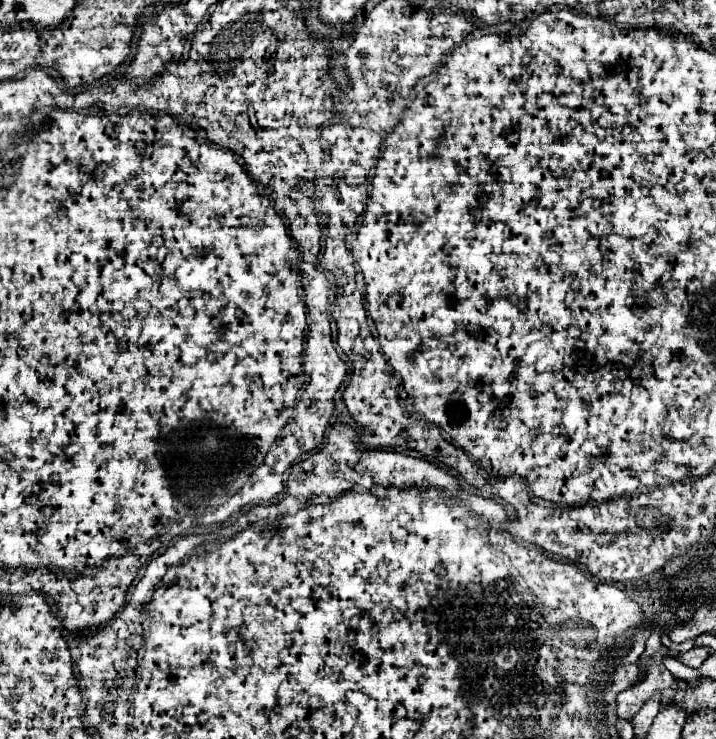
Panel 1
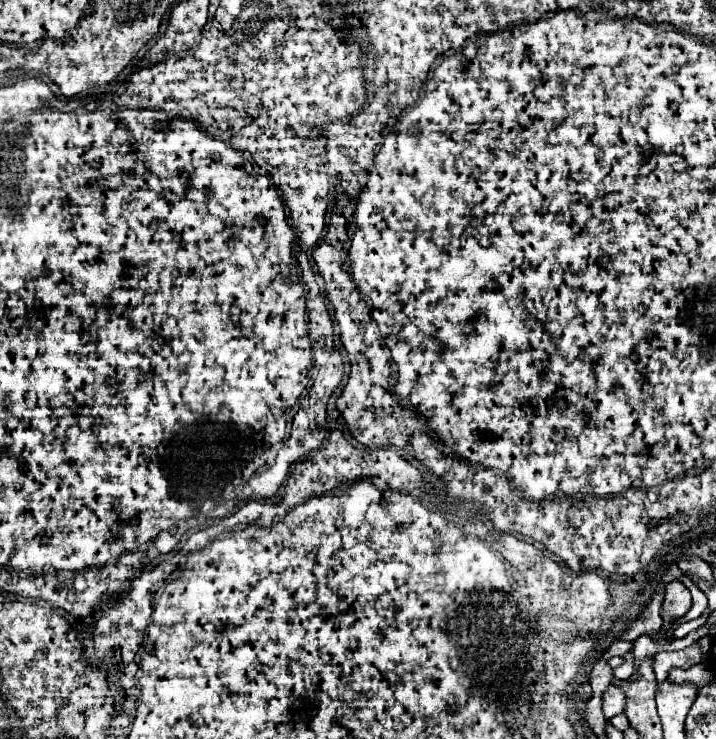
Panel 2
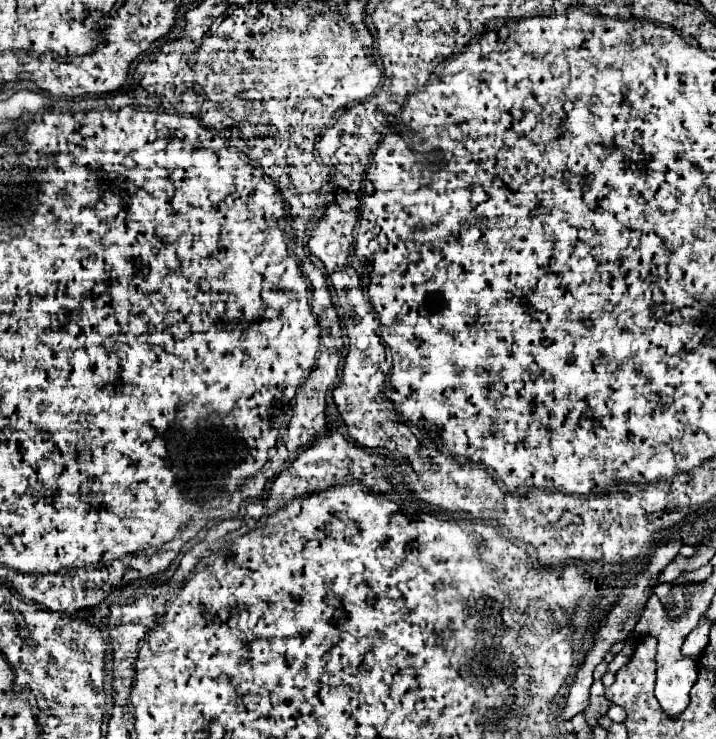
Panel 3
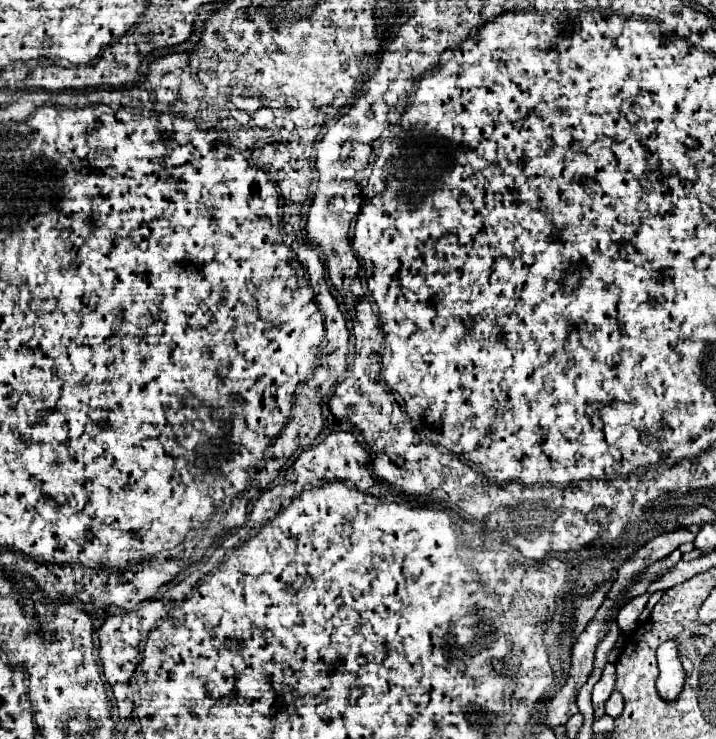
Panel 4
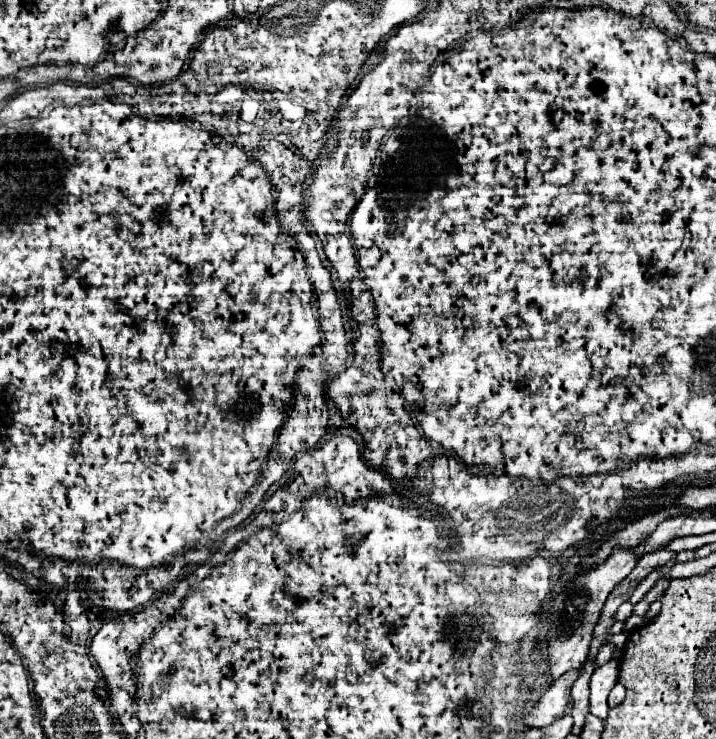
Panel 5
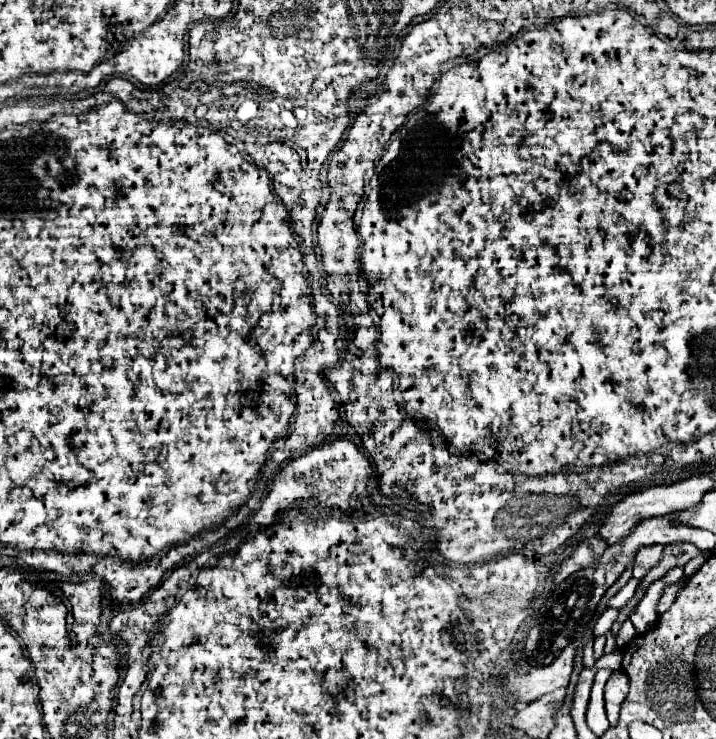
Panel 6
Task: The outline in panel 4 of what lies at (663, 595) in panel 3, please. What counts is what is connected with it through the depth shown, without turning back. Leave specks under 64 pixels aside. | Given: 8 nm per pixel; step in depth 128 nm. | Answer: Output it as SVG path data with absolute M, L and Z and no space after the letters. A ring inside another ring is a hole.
M642 594L642 596L632 598L630 602L624 604L624 608L622 608L622 610L618 612L618 616L616 616L618 626L620 626L622 630L628 630L628 632L630 632L630 630L636 628L636 624L638 624L638 616L640 616L640 612L642 612L644 606L646 606L648 596L650 596L650 594Z

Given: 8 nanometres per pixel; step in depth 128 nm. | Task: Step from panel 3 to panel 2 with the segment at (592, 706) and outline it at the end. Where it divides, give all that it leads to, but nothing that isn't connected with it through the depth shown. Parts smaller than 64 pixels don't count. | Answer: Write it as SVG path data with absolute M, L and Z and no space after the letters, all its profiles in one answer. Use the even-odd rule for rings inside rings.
M612 686L602 694L602 712L604 712L606 720L624 712L624 696L618 686Z

